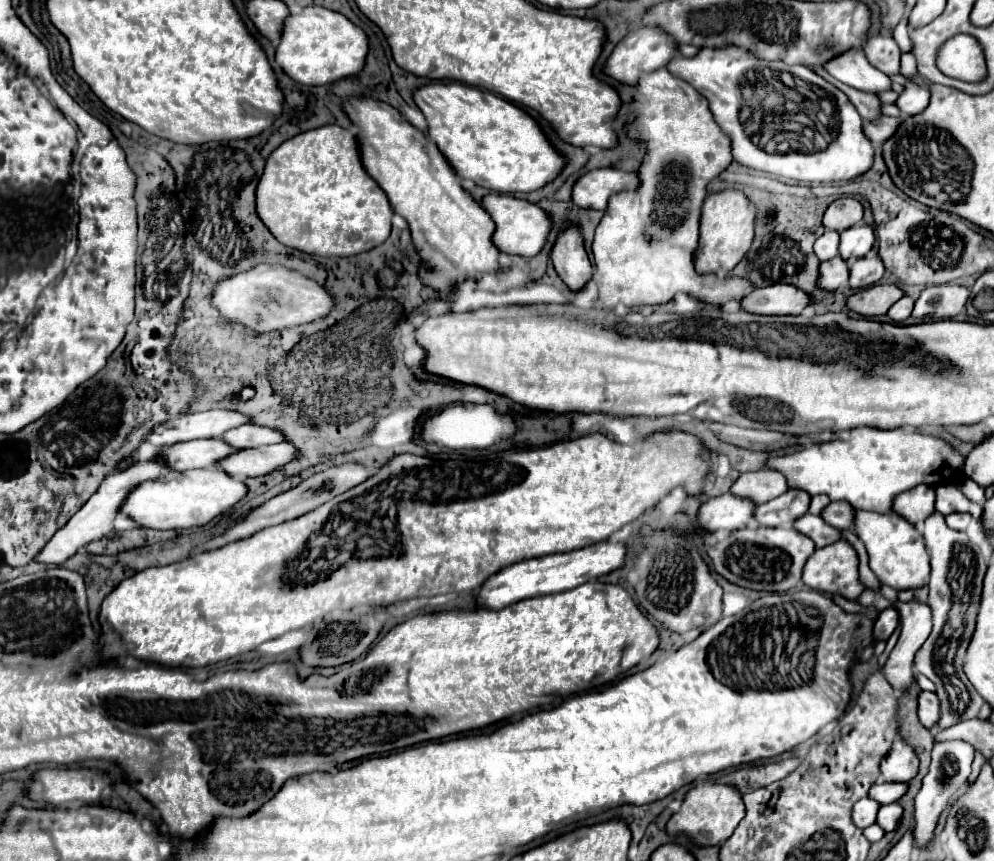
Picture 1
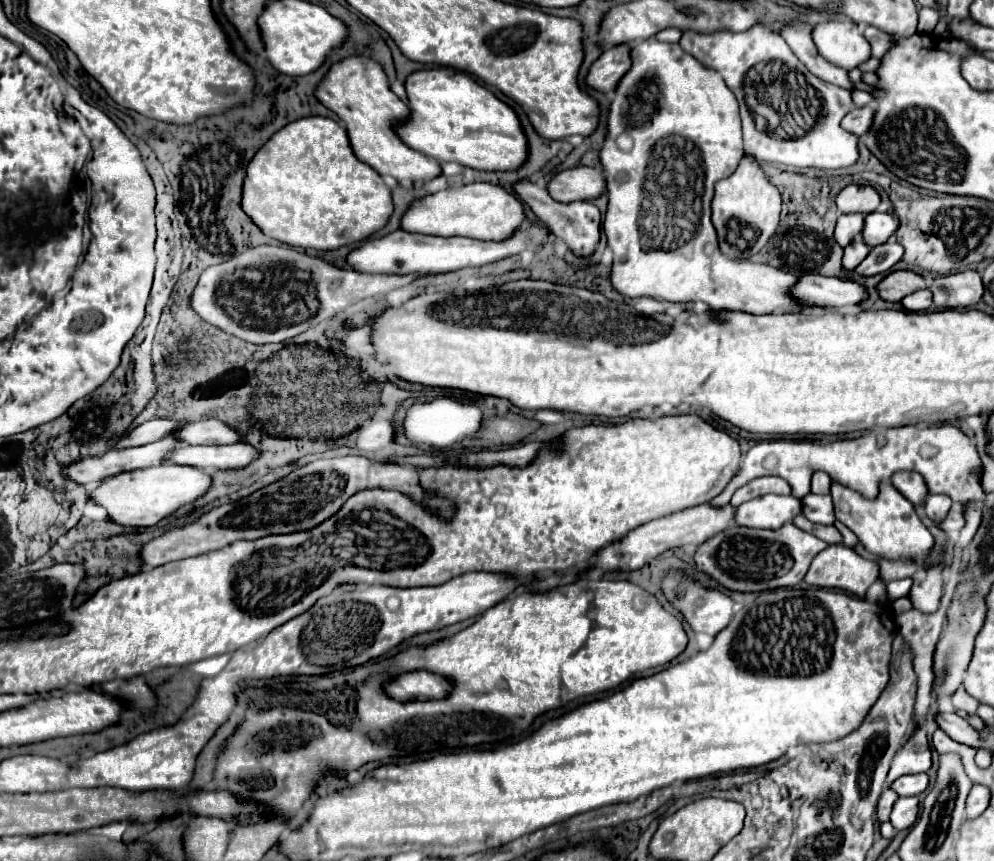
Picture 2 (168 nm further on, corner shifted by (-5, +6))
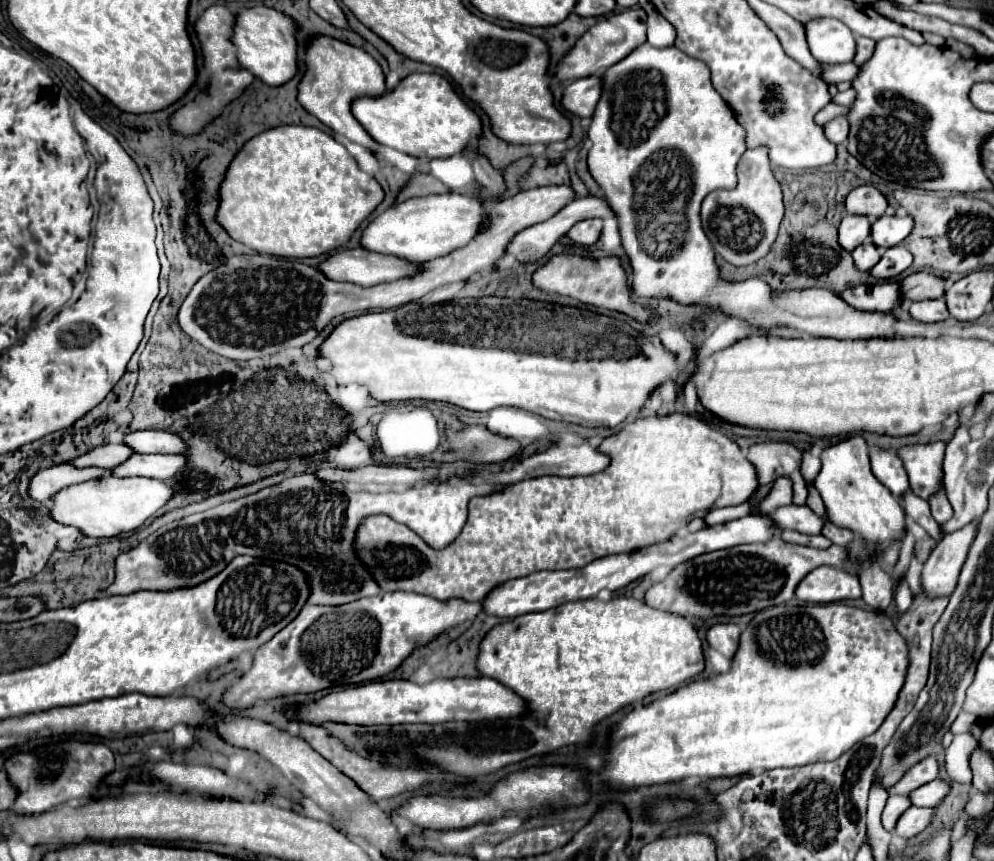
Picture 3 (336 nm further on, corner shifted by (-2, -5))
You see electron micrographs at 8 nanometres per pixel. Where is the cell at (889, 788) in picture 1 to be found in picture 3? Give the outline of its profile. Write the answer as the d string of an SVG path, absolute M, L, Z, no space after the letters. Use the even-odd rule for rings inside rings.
M934 779L932 783L912 791L910 799L912 805L916 807L938 807L948 793L950 793L950 785L944 779Z

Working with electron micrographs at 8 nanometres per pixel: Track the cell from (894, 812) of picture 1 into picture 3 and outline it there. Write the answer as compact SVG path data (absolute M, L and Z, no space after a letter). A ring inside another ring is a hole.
M910 807L900 819L898 819L898 825L894 829L894 833L902 839L910 839L910 837L916 837L918 833L922 833L932 817L934 817L936 809L924 809L924 807Z

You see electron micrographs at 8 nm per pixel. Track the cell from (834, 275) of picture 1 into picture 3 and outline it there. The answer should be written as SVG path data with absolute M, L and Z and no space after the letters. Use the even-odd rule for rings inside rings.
M870 239L866 243L862 243L860 247L856 247L852 251L852 257L856 261L856 267L860 267L862 271L870 271L880 261L880 257L882 257L882 255L878 255L878 253L882 253L882 249L880 251L878 249L880 247L876 247Z

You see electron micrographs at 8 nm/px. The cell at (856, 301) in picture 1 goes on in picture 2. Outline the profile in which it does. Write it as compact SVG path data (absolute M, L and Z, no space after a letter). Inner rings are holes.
M897 270L879 282L877 292L885 302L901 302L903 296L921 288L927 288L927 282L923 280L923 276L909 270Z

